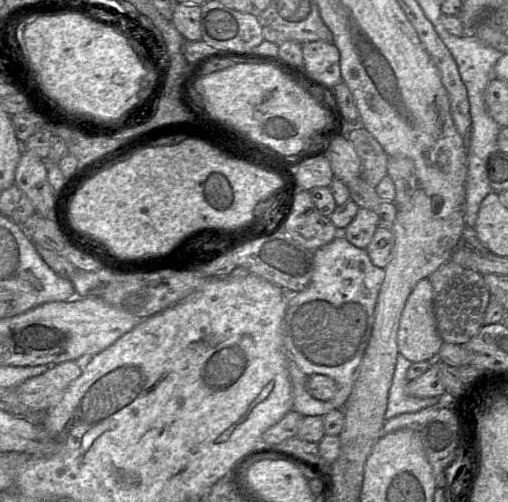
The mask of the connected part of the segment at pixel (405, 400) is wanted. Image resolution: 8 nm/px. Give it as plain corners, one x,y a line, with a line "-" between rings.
398,354
392,384
389,389
385,420
403,413
413,413
435,405
439,396
428,398
412,397
407,394
407,370
412,362

